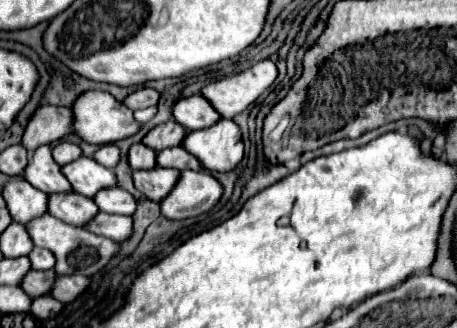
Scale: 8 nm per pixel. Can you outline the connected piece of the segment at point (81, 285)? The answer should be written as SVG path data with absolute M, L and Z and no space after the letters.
M56 276L56 282L52 286L52 296L62 302L68 304L72 300L76 300L90 284L90 278L86 276Z

